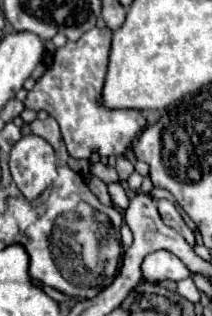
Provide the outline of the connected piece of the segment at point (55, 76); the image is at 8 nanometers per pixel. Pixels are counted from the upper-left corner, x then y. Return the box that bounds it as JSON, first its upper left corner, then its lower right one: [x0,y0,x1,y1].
[24,27,146,159]

